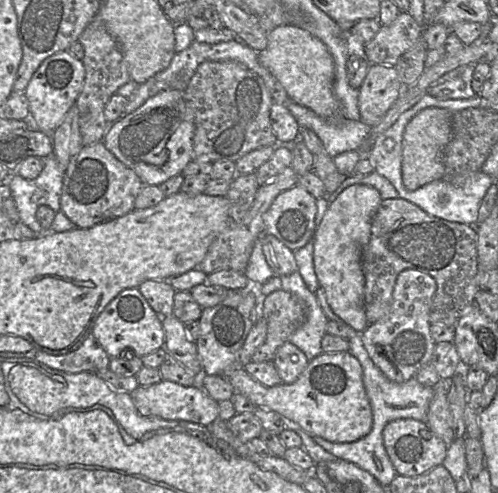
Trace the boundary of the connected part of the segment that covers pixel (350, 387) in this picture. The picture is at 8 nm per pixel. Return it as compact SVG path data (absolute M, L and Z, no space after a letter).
M348 351L323 352L308 362L294 383L280 383L272 387L258 382L243 367L237 364L234 369L225 369L222 373L234 392L248 398L256 407L273 410L287 422L298 424L312 437L338 443L354 442L372 429L373 414L363 384L362 367Z

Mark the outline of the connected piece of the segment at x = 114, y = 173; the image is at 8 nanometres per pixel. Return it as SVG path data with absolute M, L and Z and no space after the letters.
M103 141L83 146L70 161L63 176L60 198L62 211L78 228L90 228L121 217L134 208L134 201L144 186L138 175L109 150Z

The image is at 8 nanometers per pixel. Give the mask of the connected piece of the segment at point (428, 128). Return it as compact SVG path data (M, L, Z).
M426 108L407 124L402 140L402 181L409 191L445 176L443 152L452 137L453 112L442 108Z

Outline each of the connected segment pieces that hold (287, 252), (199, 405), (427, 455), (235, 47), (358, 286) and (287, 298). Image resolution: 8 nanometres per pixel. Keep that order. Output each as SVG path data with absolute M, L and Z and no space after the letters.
M264 233L261 237L263 252L274 276L286 276L298 270L294 252L278 238Z
M161 379L160 382L150 386L138 386L131 393L131 397L136 409L143 416L186 421L203 426L209 426L219 419L219 402L211 398L200 385L183 386Z
M411 418L397 419L387 423L382 435L384 446L397 475L402 476L419 476L441 465L449 447L424 422Z
M193 41L191 45L181 52L177 52L170 62L170 65L163 71L155 74L149 78L146 82L139 84L136 89L128 97L128 102L125 107L123 116L132 113L143 105L150 97L156 95L160 91L169 89L180 89L185 90L188 86L190 79L193 77L198 66L205 61L235 61L244 66L249 70L259 75L267 87L273 103L283 104L287 103L290 99L282 84L273 76L269 70L261 65L258 60L258 52L250 48L246 44L239 43L237 41L226 41L219 43L201 43Z
M355 184L344 189L329 203L314 234L314 269L333 312L356 332L368 326L365 305L365 277L361 265L363 249L371 237L372 220L381 203L377 189Z
M281 289L262 300L262 316L267 321L267 334L252 356L255 363L274 360L278 348L290 341L290 336L306 321L308 306L297 295Z

